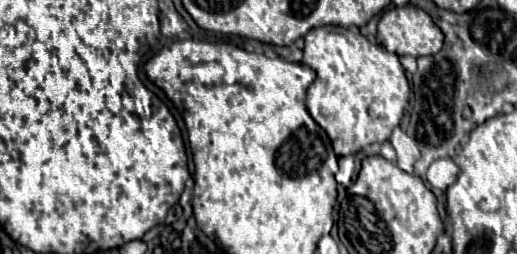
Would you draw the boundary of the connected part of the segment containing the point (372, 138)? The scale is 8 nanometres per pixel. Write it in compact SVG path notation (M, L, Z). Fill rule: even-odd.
M337 25L317 27L305 35L303 63L317 73L313 85L307 89L305 105L315 123L331 139L326 144L325 165L335 177L339 169L335 153L355 155L367 145L389 139L391 131L403 119L409 101L409 81L395 53L389 53L381 45L371 45L361 33L351 33Z

